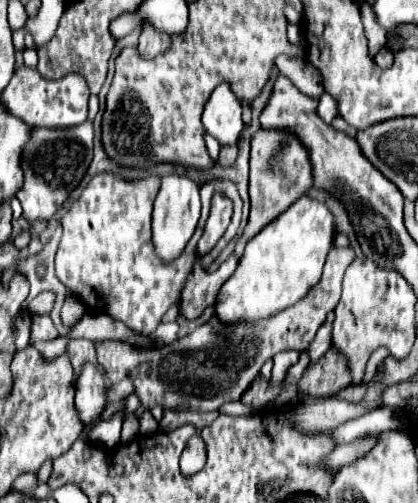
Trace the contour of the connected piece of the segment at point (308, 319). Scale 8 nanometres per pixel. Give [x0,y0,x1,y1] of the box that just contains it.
[96,247,354,411]

